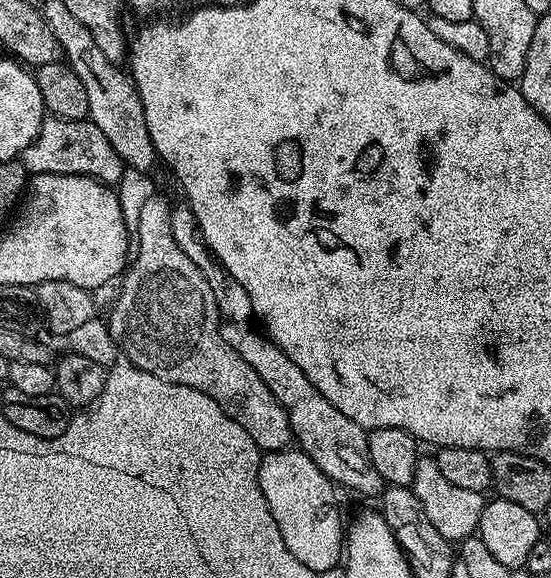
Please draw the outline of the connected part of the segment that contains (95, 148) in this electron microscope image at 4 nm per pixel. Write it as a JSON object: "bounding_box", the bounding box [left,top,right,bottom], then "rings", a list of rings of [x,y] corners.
{"bounding_box":[21,117,125,184],"rings":[[[54,117],[44,118],[37,137],[25,148],[21,156],[28,176],[37,175],[87,175],[98,183],[118,184],[123,177],[125,164],[117,157],[117,149],[109,145],[105,133],[97,129],[90,118],[65,121]]]}

